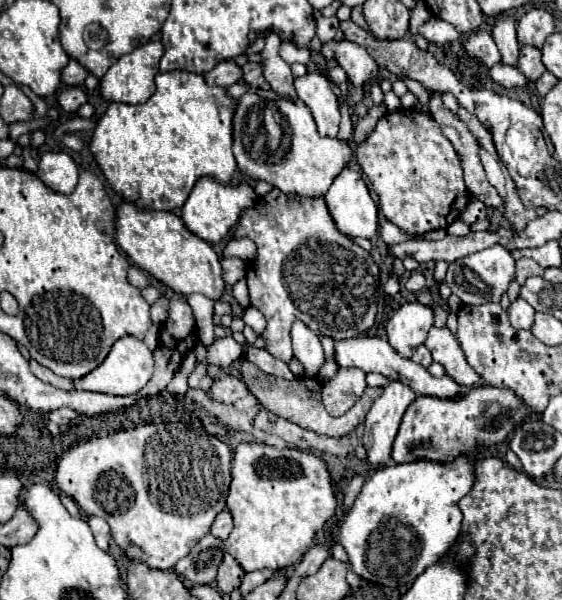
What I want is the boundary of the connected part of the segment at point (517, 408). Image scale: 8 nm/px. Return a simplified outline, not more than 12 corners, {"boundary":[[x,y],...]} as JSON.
{"boundary":[[507,388],[417,396],[393,460],[453,460],[527,420]]}

